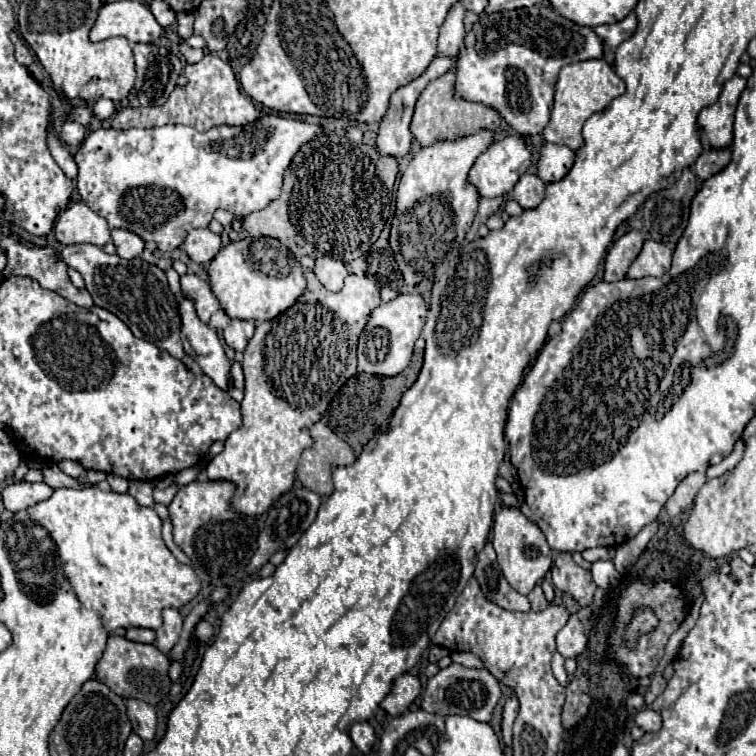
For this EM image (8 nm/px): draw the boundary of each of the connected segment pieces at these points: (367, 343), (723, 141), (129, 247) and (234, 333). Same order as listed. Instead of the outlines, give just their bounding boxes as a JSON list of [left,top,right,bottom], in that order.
[[357,294,427,376],[697,76,747,148],[111,228,145,260],[223,320,255,352]]

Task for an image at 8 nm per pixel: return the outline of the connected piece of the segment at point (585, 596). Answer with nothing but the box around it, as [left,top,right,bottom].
[551,552,597,606]

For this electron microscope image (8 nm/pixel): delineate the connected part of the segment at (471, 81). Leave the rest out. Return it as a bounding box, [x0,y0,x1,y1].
[455,4,603,136]

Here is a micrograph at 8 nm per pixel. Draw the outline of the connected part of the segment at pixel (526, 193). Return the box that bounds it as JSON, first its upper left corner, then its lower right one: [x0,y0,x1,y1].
[513,174,545,208]

